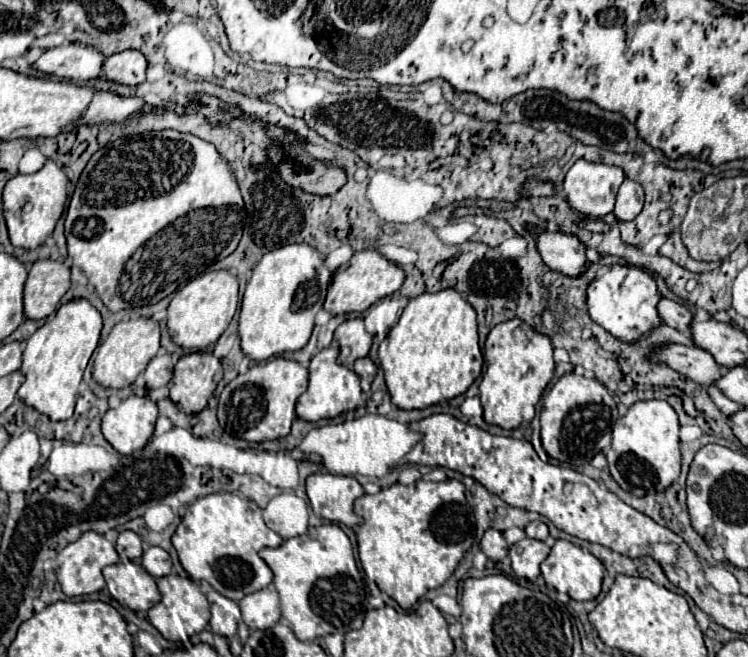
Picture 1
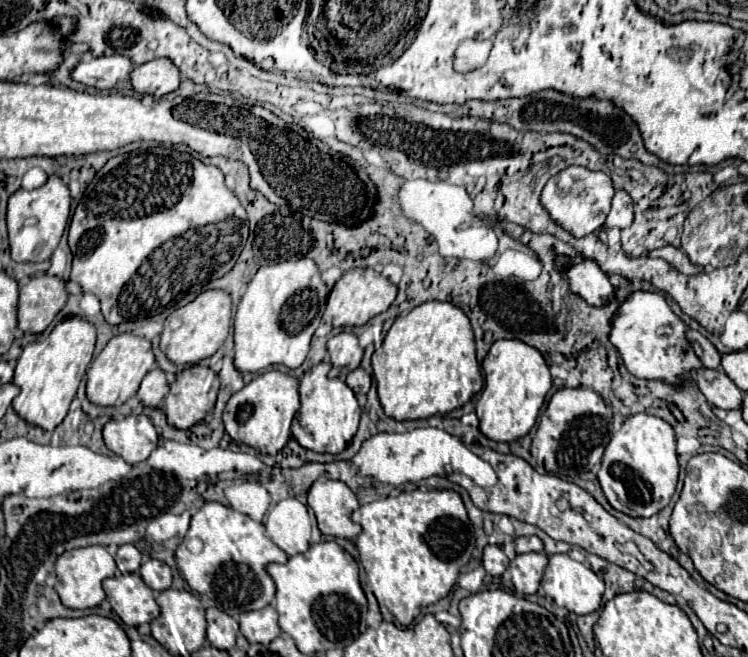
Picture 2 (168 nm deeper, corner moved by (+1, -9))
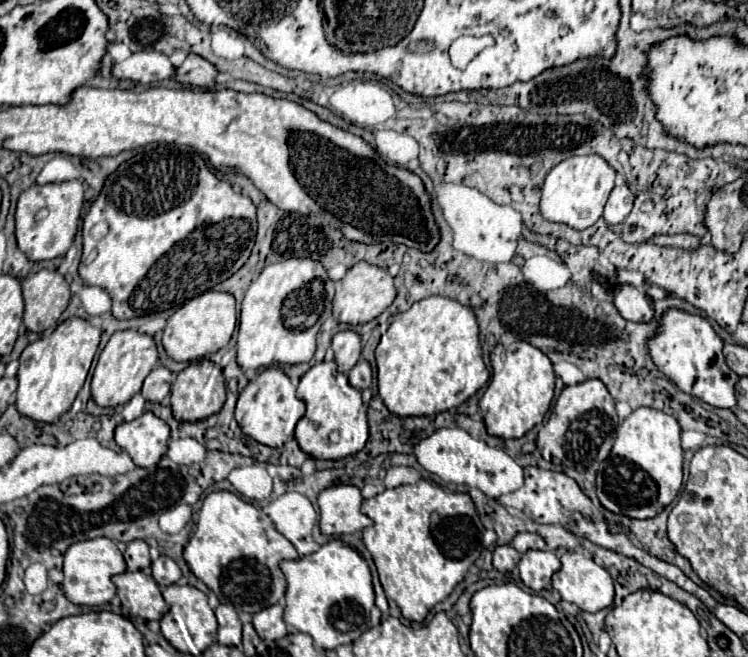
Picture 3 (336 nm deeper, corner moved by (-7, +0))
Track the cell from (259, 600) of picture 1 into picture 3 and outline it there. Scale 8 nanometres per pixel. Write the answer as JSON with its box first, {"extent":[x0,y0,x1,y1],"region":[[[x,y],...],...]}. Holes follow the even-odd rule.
{"extent":[252,605,288,639],"region":[[[270,605],[252,617],[252,625],[262,639],[282,639],[288,629],[282,619],[282,605]]]}

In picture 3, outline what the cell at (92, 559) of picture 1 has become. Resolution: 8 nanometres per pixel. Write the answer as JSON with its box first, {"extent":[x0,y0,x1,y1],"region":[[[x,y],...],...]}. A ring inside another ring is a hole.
{"extent":[60,537,126,605],"region":[[[104,537],[88,539],[88,541],[74,543],[64,553],[64,581],[60,587],[64,595],[76,605],[104,605],[116,593],[112,575],[124,571],[126,571],[124,557],[112,539],[104,539]]]}

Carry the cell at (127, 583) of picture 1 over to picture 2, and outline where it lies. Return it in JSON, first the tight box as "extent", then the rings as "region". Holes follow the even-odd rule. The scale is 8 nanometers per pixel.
{"extent":[104,572,160,626],"region":[[[136,572],[106,578],[104,592],[112,610],[128,626],[152,622],[160,614],[160,606],[152,598],[152,590]]]}

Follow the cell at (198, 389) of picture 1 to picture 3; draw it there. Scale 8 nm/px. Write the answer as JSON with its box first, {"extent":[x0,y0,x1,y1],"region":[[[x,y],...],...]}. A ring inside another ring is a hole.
{"extent":[170,359,226,421],"region":[[[210,359],[194,361],[186,369],[182,369],[176,375],[176,381],[172,383],[172,391],[170,391],[170,407],[178,421],[206,419],[222,409],[224,399],[226,399],[226,383],[224,383],[222,369],[216,363],[212,363]]]}

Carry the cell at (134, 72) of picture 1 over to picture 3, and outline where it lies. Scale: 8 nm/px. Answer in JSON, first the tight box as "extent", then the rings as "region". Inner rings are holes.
{"extent":[174,53,216,89],"region":[[[190,53],[184,59],[184,63],[176,67],[176,75],[174,75],[174,79],[182,85],[192,85],[202,89],[212,89],[214,77],[216,77],[214,65],[194,53]]]}

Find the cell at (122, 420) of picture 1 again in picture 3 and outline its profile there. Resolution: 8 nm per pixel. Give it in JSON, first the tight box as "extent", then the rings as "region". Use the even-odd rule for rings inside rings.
{"extent":[116,411,170,467],"region":[[[150,411],[116,427],[116,443],[128,451],[128,455],[132,455],[132,461],[138,467],[158,463],[166,451],[168,437],[170,427]]]}

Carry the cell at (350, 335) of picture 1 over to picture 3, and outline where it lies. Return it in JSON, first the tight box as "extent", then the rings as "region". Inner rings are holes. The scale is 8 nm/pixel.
{"extent":[332,331,362,375],"region":[[[340,331],[332,337],[332,349],[336,355],[338,371],[346,375],[358,363],[360,355],[362,355],[360,335],[354,331]]]}

